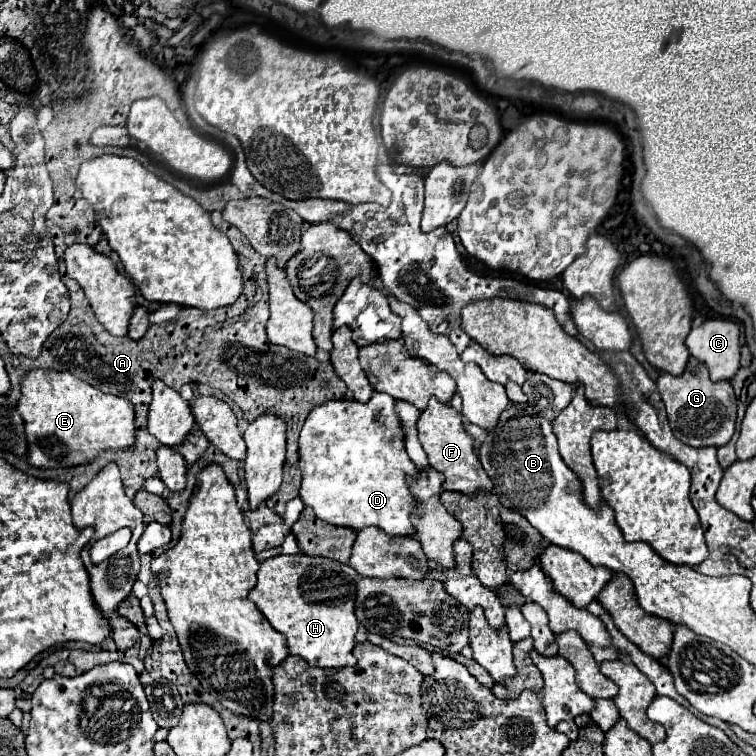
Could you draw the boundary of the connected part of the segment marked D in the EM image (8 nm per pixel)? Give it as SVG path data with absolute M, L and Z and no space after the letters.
M375 392L365 404L357 400L335 400L315 406L307 416L299 436L299 470L303 474L299 496L305 506L315 510L317 518L353 530L377 526L391 536L411 536L415 532L409 522L415 500L405 482L405 476L415 472L415 464L405 452L403 430L393 410L393 402L391 396Z

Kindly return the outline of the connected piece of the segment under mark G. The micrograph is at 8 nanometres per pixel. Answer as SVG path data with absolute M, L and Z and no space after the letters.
M689 358L687 368L681 376L663 372L657 380L657 390L665 402L667 418L677 440L695 448L719 448L731 440L737 420L737 396L729 382L711 382L707 366L703 366L703 362Z

